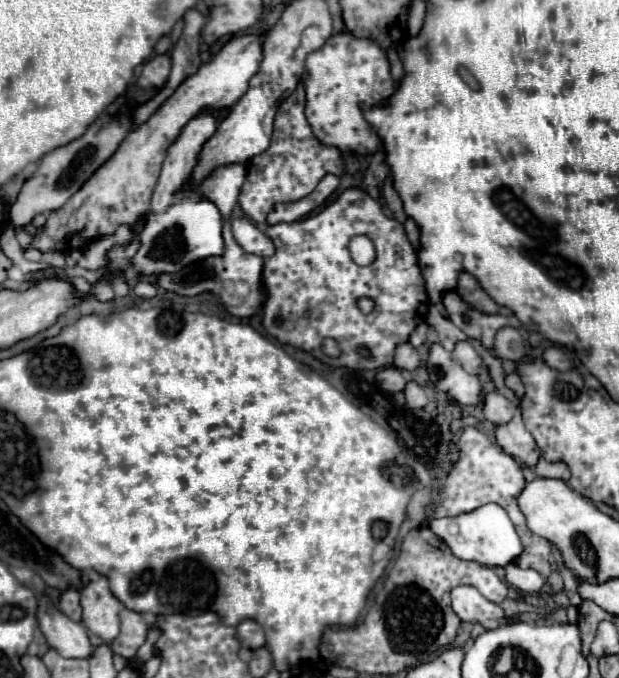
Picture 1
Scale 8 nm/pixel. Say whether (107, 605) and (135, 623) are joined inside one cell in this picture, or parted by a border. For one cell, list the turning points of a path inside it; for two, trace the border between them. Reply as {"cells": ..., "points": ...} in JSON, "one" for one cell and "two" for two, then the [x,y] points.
{"cells":"two","points":[[109,644],[113,642],[113,640],[117,638],[117,636],[120,634],[119,614],[123,606]]}

